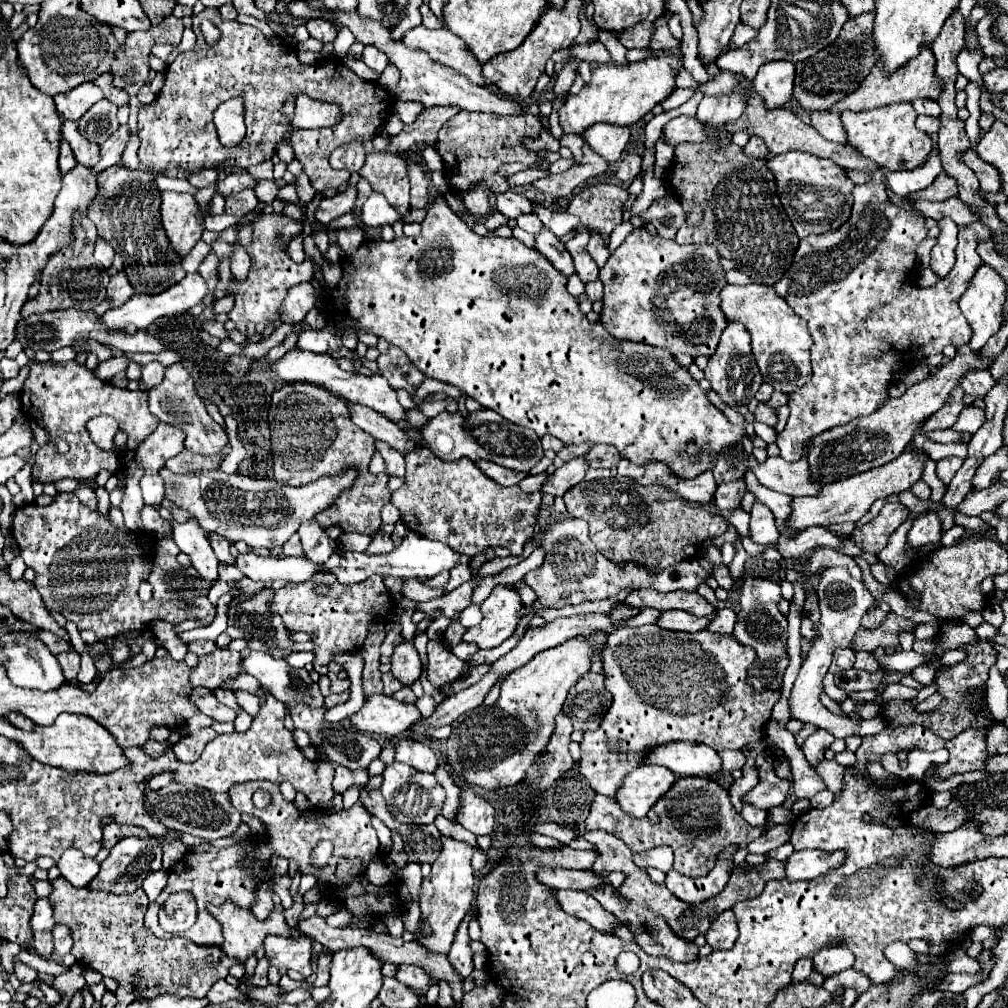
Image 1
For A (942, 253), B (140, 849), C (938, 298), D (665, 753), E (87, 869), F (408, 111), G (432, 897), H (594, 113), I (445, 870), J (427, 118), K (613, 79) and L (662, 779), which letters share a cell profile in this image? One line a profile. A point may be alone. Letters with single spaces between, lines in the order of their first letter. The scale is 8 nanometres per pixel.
A
B
C
D
E
F
G I
H K
J
L

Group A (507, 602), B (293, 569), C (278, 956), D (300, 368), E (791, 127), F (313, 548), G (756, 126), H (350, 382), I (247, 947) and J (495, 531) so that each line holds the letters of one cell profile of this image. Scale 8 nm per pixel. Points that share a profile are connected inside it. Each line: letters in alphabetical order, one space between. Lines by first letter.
A
B
C
D H
E G
F
I
J

